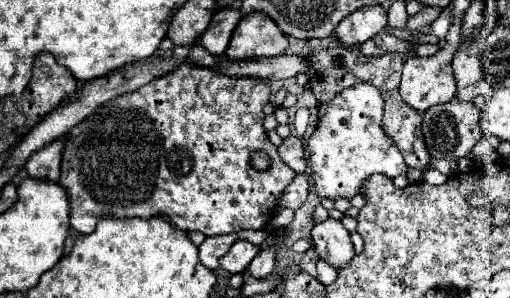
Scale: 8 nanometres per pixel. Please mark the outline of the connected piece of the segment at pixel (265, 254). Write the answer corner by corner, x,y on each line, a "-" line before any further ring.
270,247
270,249
262,249
262,251
252,259
252,263
250,263
250,267
248,267
250,275
256,277
256,279
264,279
266,275
272,273
272,269
274,269
274,249
272,249
272,247

